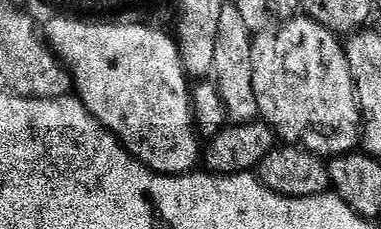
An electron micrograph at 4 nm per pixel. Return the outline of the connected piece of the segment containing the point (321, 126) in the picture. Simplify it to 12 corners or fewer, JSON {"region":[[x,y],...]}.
{"region":[[314,20],[254,37],[261,119],[323,158],[359,147],[346,49]]}

